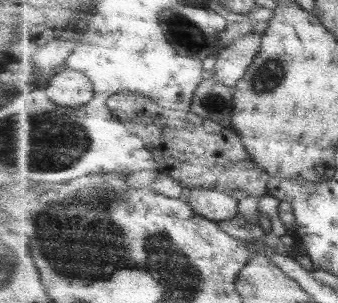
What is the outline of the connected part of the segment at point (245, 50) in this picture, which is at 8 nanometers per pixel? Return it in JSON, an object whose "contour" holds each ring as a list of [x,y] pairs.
{"contour":[[[263,33],[245,34],[236,38],[230,46],[223,48],[216,57],[217,63],[212,71],[213,77],[235,89],[261,54],[263,36]]]}

